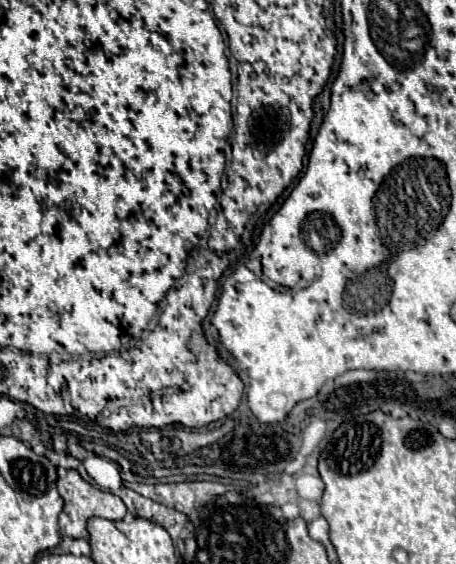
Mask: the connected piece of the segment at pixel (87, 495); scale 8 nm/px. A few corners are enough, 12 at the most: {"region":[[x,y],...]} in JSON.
{"region":[[76,470],[58,478],[59,528],[88,540],[92,516],[122,520],[126,506]]}

